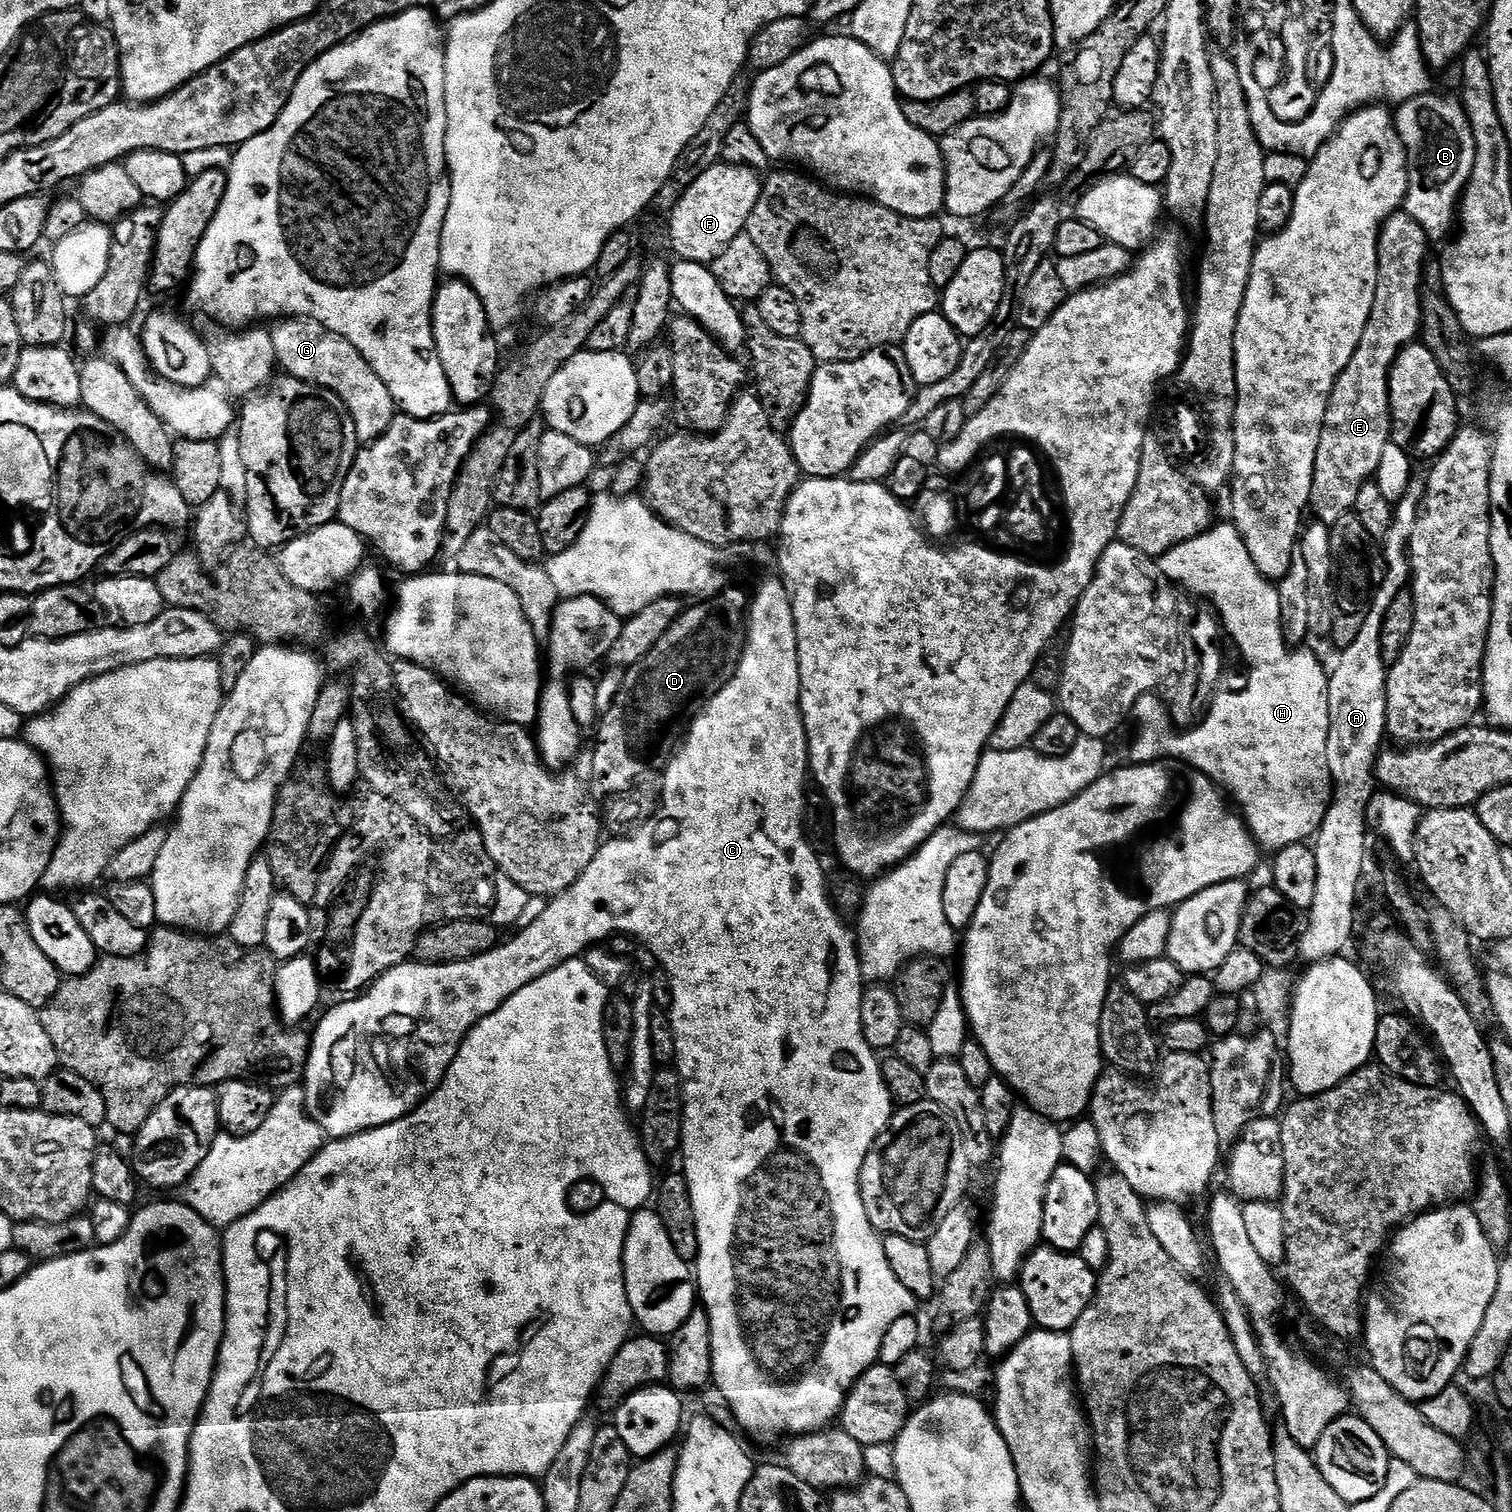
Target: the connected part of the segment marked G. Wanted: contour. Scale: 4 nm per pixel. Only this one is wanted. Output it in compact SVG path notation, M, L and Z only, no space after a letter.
M284 318L275 327L271 333L277 365L284 368L287 375L338 394L346 410L350 410L350 418L354 418L354 430L361 445L371 444L389 428L398 414L394 398L390 390L386 390L386 382L374 374L370 362L366 362L366 358L362 358L346 338L307 318Z

